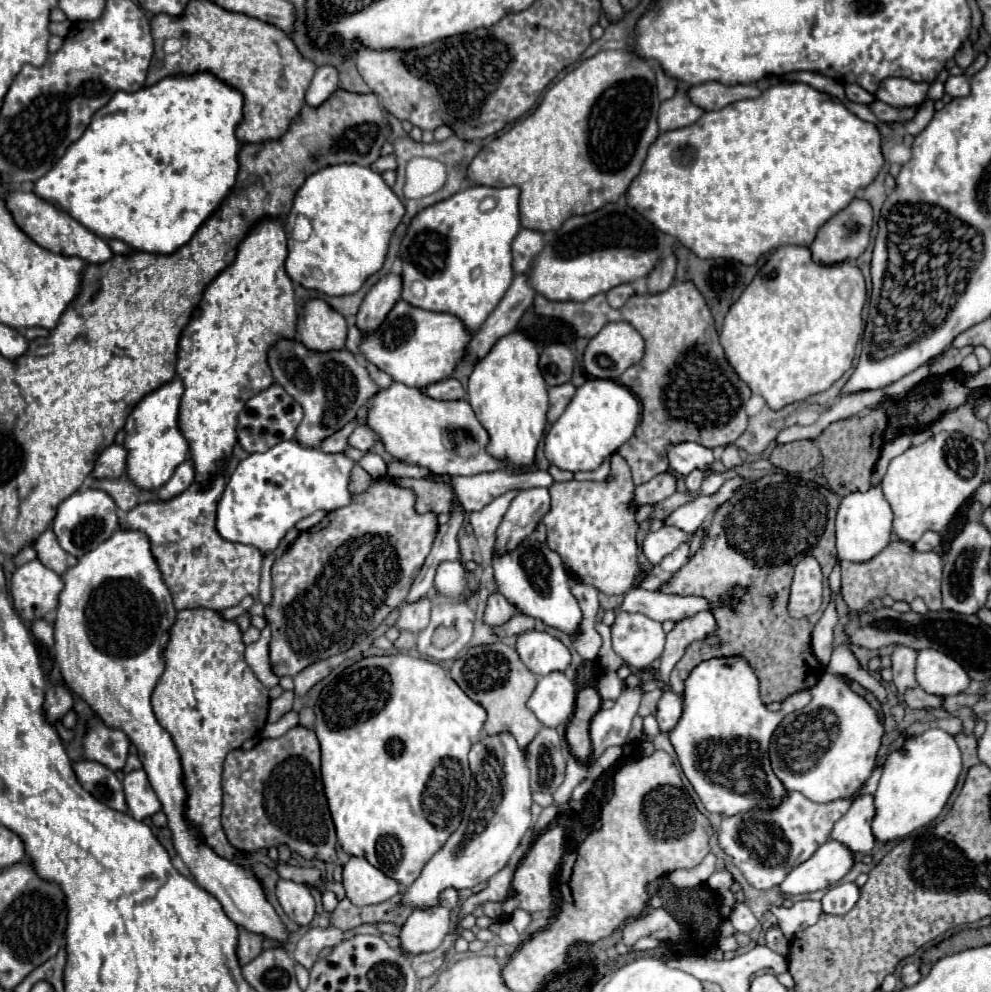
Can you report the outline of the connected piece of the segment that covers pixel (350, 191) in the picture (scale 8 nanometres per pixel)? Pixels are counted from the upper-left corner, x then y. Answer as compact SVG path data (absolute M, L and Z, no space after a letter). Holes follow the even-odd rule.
M351 163L351 165L325 167L317 173L313 173L303 183L303 187L297 191L293 209L285 221L287 249L289 249L289 255L285 261L287 275L295 283L301 283L303 287L315 289L325 295L349 295L349 293L359 291L361 285L365 283L365 279L381 269L385 255L387 255L391 233L401 223L403 211L405 211L403 203L397 199L397 195L391 191L391 187L387 187L385 181L381 179L381 175L371 171L369 167ZM297 215L305 215L313 225L313 233L307 241L295 241L291 237L291 229L293 229Z

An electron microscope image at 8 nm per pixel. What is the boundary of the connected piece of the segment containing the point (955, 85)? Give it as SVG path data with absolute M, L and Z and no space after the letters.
M965 75L949 77L945 83L945 93L951 97L965 97L969 95L969 79Z

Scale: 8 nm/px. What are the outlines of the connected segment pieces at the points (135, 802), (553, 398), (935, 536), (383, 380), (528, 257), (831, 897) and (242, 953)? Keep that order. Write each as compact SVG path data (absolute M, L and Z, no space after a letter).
M143 769L127 773L123 779L123 789L125 789L127 811L133 819L141 821L141 819L151 817L157 811L161 811L161 803L155 797L155 791L151 789L149 779Z
M563 383L563 385L557 385L557 387L549 387L549 423L555 423L561 413L565 411L565 407L569 405L569 401L573 399L575 395L575 387L571 383Z
M927 531L913 547L917 547L917 551L933 551L941 545L941 535L935 531Z
M367 363L367 365L365 365L365 369L367 369L369 377L373 379L373 383L375 383L377 387L389 387L389 383L393 383L393 379L391 379L385 371L381 371L379 367L375 367L375 365Z
M521 229L513 239L513 271L525 273L525 267L533 261L533 255L543 247L543 233Z
M839 883L831 887L821 899L823 911L829 915L847 913L855 907L857 901L859 901L859 887L855 883Z
M239 927L239 949L237 949L237 955L239 955L239 963L241 965L253 961L261 953L261 945L263 945L263 937L261 935L253 935L253 933L249 933L249 931Z

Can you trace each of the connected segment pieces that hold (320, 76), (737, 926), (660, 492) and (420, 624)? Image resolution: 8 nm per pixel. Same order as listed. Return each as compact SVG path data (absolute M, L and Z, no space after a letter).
M319 67L305 93L305 103L309 107L319 107L327 101L327 97L335 89L337 89L337 71L333 67Z
M743 903L733 909L729 921L731 921L733 929L735 929L737 933L743 933L743 935L753 935L755 929L757 929L757 925L759 925L759 921L755 919L755 915L753 915L753 913L749 911L749 907L743 905Z
M661 473L651 481L635 487L635 497L631 501L631 509L639 509L643 505L657 505L663 499L675 493L675 479L669 473Z
M423 599L423 601L413 603L413 605L403 605L401 607L401 617L397 621L397 627L403 629L403 631L419 633L429 623L429 611L431 611L429 599Z

